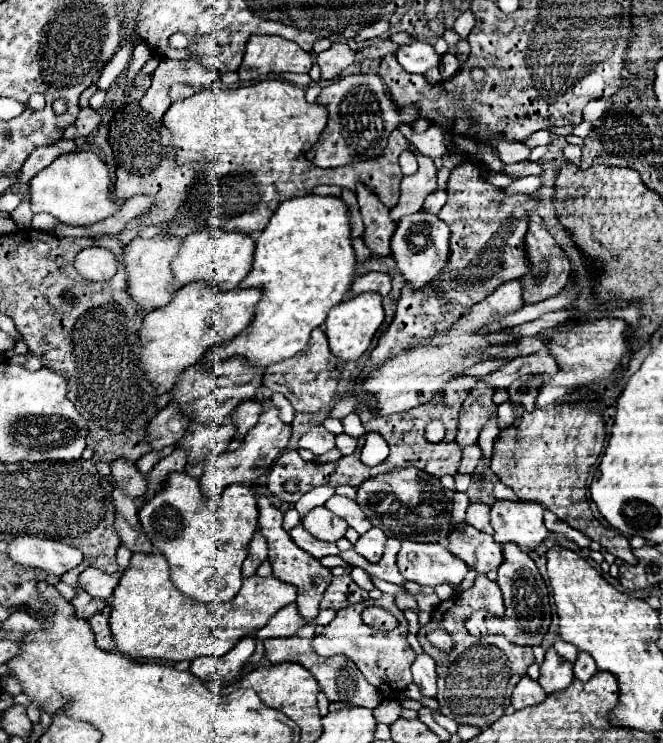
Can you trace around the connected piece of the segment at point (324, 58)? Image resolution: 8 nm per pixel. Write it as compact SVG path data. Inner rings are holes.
M334 42L328 50L318 54L318 66L322 72L322 78L336 78L342 74L344 68L348 68L354 62L354 52L344 42Z

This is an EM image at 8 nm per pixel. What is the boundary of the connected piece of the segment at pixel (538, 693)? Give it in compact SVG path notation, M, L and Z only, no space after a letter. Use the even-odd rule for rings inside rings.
M524 676L524 678L516 684L516 688L514 688L514 692L512 692L512 706L514 706L516 710L520 710L520 708L524 708L524 706L540 704L544 698L546 698L544 688L540 688L540 684L538 684L536 680Z

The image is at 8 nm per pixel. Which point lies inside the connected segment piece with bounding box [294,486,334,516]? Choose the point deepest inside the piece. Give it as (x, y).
(317, 497)

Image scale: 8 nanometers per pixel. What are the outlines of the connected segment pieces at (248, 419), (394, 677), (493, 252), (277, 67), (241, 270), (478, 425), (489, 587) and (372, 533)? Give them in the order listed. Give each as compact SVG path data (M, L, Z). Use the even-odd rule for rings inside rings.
M250 400L246 404L240 404L240 408L234 410L232 416L236 416L236 426L238 426L238 434L240 434L238 438L242 438L256 424L260 412L262 412L262 406L254 400Z
M384 594L378 600L368 600L336 612L336 618L328 626L324 626L322 634L314 636L312 648L318 656L324 656L324 658L330 658L336 654L348 656L352 662L356 662L356 666L366 676L366 680L372 686L376 686L382 692L383 697L388 698L395 692L406 690L406 686L410 686L414 682L410 666L412 666L412 660L416 658L416 652L410 648L406 638L408 638L408 622L404 618L404 612L396 608L394 596ZM368 606L380 606L380 608L392 612L398 618L398 626L388 632L388 630L376 630L376 628L364 624L360 614Z
M468 152L458 154L462 154L462 162L450 172L448 200L438 212L438 216L450 226L448 264L444 266L444 272L424 288L408 288L408 284L404 284L396 304L396 316L390 328L380 336L378 346L370 352L370 358L360 372L360 380L364 380L376 364L390 360L396 352L404 352L404 348L410 348L404 342L404 320L416 320L418 334L430 326L436 328L436 324L454 324L470 312L470 304L484 300L500 284L522 278L532 268L532 262L526 256L528 214L536 210L540 200L522 194L508 196L502 188L486 182L482 176L482 160L472 158Z
M250 36L244 60L238 68L240 80L252 82L276 72L308 72L312 58L298 44L278 36Z
M210 228L202 232L194 232L192 236L186 236L180 248L180 254L172 262L174 272L174 284L186 286L194 280L204 280L218 290L236 288L244 276L252 270L252 252L256 248L254 236L240 232L240 230L224 230L224 228Z
M478 382L476 388L472 388L468 398L464 400L460 410L458 434L456 434L460 446L474 444L480 436L480 430L494 416L498 406L492 402L492 396L494 396L494 388L488 388L488 384Z
M476 576L476 582L472 588L464 590L462 594L454 596L450 602L442 602L436 610L436 616L438 616L438 622L440 622L440 616L442 612L452 612L454 614L446 614L446 616L456 616L456 618L468 618L470 612L476 612L476 610L486 610L494 616L504 616L504 602L502 602L502 592L498 588L496 582L488 580L488 576Z
M372 526L368 532L364 532L358 538L358 542L354 544L354 550L358 554L362 554L364 558L368 558L370 562L378 562L382 558L382 554L384 554L386 540L388 540L388 536L380 528Z

